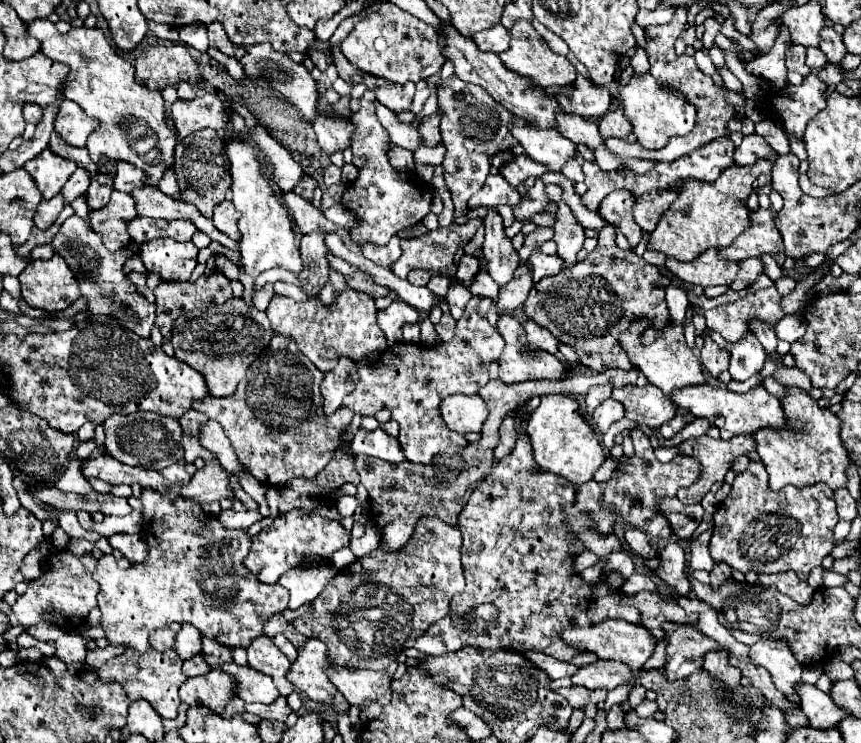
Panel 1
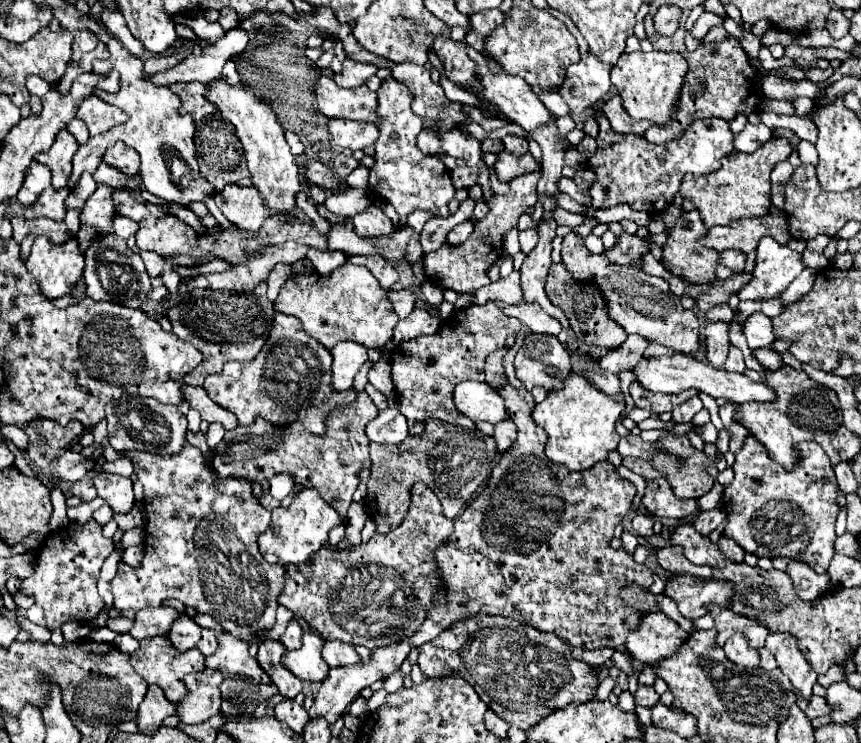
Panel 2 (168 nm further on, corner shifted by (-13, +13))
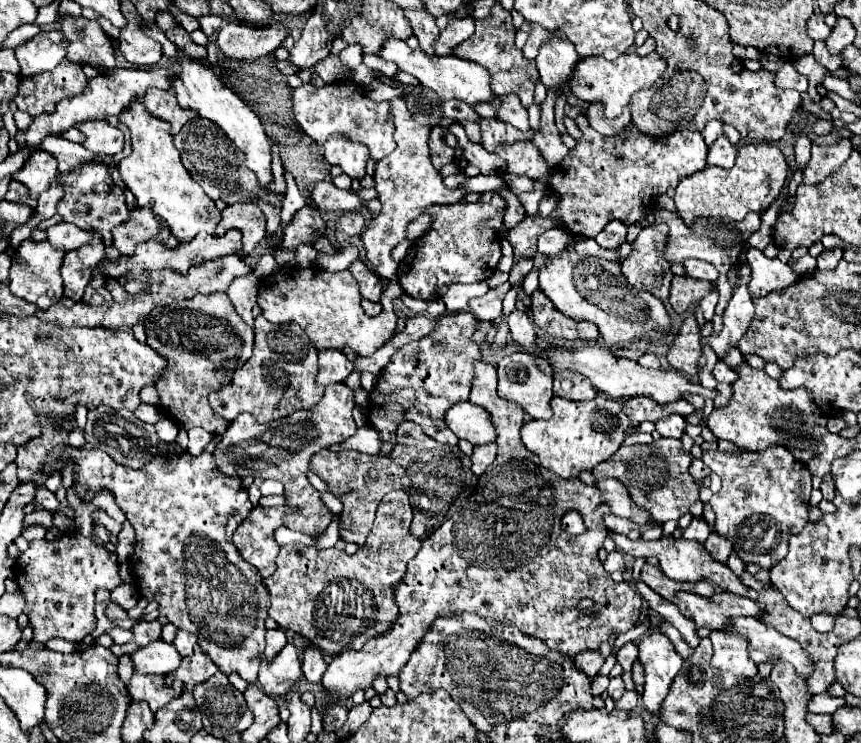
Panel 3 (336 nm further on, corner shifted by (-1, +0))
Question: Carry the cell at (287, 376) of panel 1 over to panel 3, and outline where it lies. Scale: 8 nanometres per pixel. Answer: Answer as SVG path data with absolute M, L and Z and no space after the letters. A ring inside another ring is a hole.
M263 315L255 317L255 349L251 359L235 371L229 385L211 393L209 403L215 413L233 421L239 413L251 413L259 423L271 423L297 409L311 409L323 397L323 387L315 381L317 351L297 323L275 325Z

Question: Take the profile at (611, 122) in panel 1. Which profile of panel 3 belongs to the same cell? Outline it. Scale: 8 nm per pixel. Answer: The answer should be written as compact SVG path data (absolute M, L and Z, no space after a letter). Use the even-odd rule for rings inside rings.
M591 103L587 109L587 119L595 131L599 131L603 135L615 135L615 133L621 133L629 125L631 113L629 113L629 109L625 109L619 117L609 119L609 117L605 117L601 103Z

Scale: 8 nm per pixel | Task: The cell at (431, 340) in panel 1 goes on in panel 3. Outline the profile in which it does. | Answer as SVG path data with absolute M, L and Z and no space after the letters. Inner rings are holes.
M403 293L401 295L401 301L413 311L413 313L425 313L427 311L427 301L419 301L419 299L413 299L411 295Z

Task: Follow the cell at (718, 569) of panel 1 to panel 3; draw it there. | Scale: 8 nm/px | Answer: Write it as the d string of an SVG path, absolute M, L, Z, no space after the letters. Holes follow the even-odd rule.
M711 533L711 535L707 537L705 547L707 547L707 551L711 553L711 557L713 557L715 561L719 561L719 563L725 563L727 557L729 557L729 553L731 553L731 549L733 549L731 541L727 541L725 537L719 537L717 533Z

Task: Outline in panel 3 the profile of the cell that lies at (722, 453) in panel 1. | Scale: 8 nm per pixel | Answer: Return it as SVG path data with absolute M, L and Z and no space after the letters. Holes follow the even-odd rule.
M657 439L647 445L633 445L619 449L611 461L605 461L597 465L593 471L593 477L613 477L625 485L629 491L631 501L645 509L653 523L665 523L669 519L679 519L683 513L687 513L689 505L699 499L699 489L689 475L689 463L685 463L685 449L681 447L679 439Z

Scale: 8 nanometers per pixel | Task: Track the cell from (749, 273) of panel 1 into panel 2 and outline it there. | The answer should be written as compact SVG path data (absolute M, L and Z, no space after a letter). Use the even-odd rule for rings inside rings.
M735 250L721 252L721 264L727 266L727 268L731 268L735 274L741 274L743 272L745 260L747 260L747 254L745 252L735 252Z

